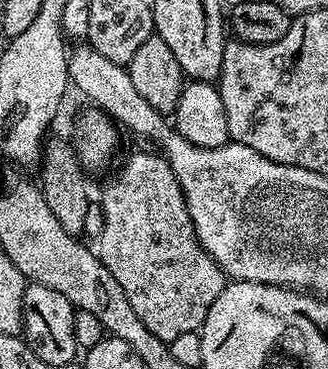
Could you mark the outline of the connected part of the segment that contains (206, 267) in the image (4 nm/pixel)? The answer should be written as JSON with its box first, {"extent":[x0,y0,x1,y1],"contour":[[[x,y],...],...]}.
{"extent":[98,152,226,341],"contour":[[[159,152],[132,153],[120,165],[120,170],[104,185],[104,194],[98,197],[104,222],[98,242],[101,263],[118,279],[130,307],[142,323],[158,339],[173,341],[186,331],[197,331],[203,325],[214,299],[222,295],[226,278],[214,259],[200,246],[186,207],[186,199],[168,160]]]}

